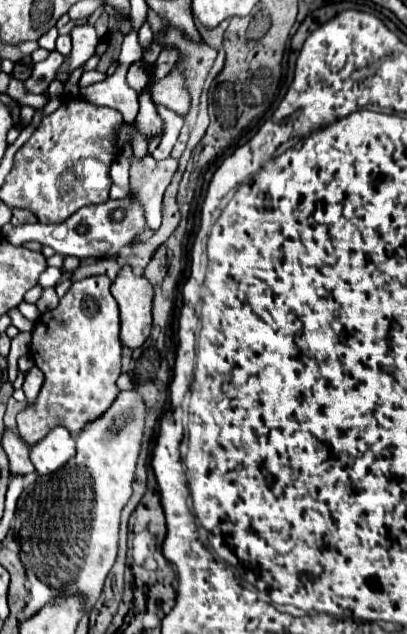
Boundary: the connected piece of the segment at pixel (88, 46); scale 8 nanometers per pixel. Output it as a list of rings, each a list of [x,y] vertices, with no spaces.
[[[89,24],[73,26],[71,40],[73,40],[73,50],[69,52],[69,56],[65,56],[63,66],[57,70],[59,74],[61,72],[73,72],[75,68],[83,66],[95,54],[95,48],[99,44],[99,38],[97,38],[93,26],[89,26]]]

